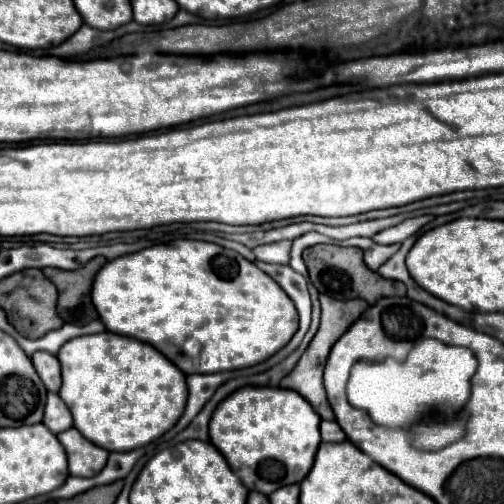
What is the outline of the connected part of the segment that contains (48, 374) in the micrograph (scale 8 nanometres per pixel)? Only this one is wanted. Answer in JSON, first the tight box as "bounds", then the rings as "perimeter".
{"bounds":[32,352,62,392],"perimeter":[[[36,352],[32,356],[32,364],[44,382],[48,392],[58,392],[62,386],[62,376],[60,376],[60,362],[56,356],[50,356],[48,352]]]}

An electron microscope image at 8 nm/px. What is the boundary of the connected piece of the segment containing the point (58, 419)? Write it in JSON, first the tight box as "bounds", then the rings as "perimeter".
{"bounds":[42,394,72,434],"perimeter":[[[48,394],[48,402],[46,402],[42,424],[46,424],[52,434],[60,434],[60,432],[72,428],[70,410],[66,408],[66,404],[62,402],[62,398],[58,394]]]}

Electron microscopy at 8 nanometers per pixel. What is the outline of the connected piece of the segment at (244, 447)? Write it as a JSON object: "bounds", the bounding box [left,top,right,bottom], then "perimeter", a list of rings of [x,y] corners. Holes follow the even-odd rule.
{"bounds":[210,386,322,494],"perimeter":[[[244,386],[218,404],[210,420],[210,442],[222,452],[232,472],[242,480],[248,490],[254,490],[258,480],[258,492],[272,494],[274,490],[290,484],[300,484],[314,464],[320,438],[322,418],[312,406],[294,390],[268,388],[268,386]],[[274,462],[282,468],[282,476],[266,476],[264,466]]]}

